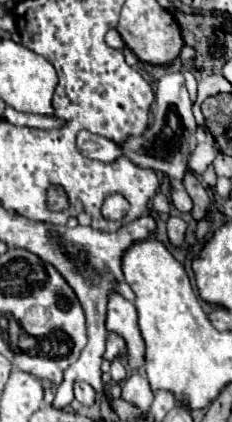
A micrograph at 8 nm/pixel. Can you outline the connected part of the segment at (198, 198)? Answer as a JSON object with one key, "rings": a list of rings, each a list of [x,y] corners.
{"rings":[[[186,174],[184,176],[184,186],[186,186],[186,192],[190,194],[192,202],[194,202],[194,208],[192,208],[192,216],[194,220],[202,220],[206,214],[208,214],[208,208],[210,208],[210,196],[208,196],[208,190],[204,188],[204,184],[194,176],[194,174]]]}

